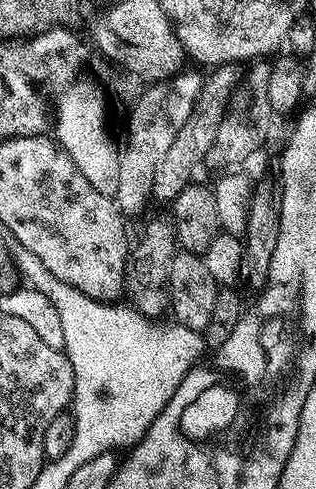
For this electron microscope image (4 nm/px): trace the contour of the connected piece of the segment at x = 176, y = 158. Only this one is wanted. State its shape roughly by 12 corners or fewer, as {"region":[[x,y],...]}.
{"region":[[215,66],[152,182],[171,203],[195,181],[243,71]]}

